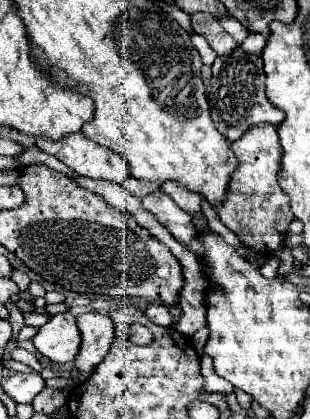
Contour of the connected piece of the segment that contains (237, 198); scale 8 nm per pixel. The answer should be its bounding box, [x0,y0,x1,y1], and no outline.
[215,125,293,253]

